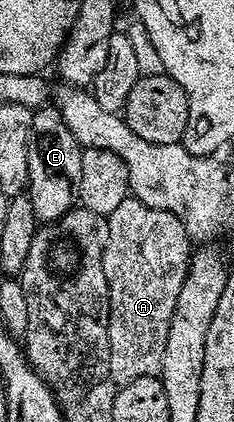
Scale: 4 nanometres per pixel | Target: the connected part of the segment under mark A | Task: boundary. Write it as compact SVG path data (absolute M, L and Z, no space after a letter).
M131 197L124 199L114 213L106 216L108 240L104 250L104 272L108 282L108 336L110 337L110 377L118 385L138 377L159 376L162 357L166 357L166 337L170 333L170 317L178 305L182 281L188 276L188 261L194 250L182 221L174 213L150 209Z

